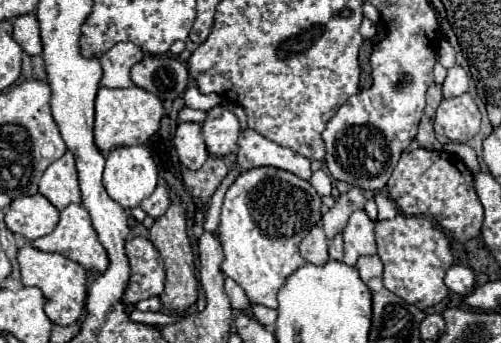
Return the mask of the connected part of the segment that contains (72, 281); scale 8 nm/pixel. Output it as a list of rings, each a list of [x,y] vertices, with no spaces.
[[[29,240],[25,242],[25,246],[19,248],[17,262],[21,266],[21,282],[25,286],[37,286],[45,294],[47,298],[45,314],[53,324],[69,326],[79,320],[87,298],[87,272],[83,266],[65,258],[63,254],[49,254],[49,252],[37,250]]]

